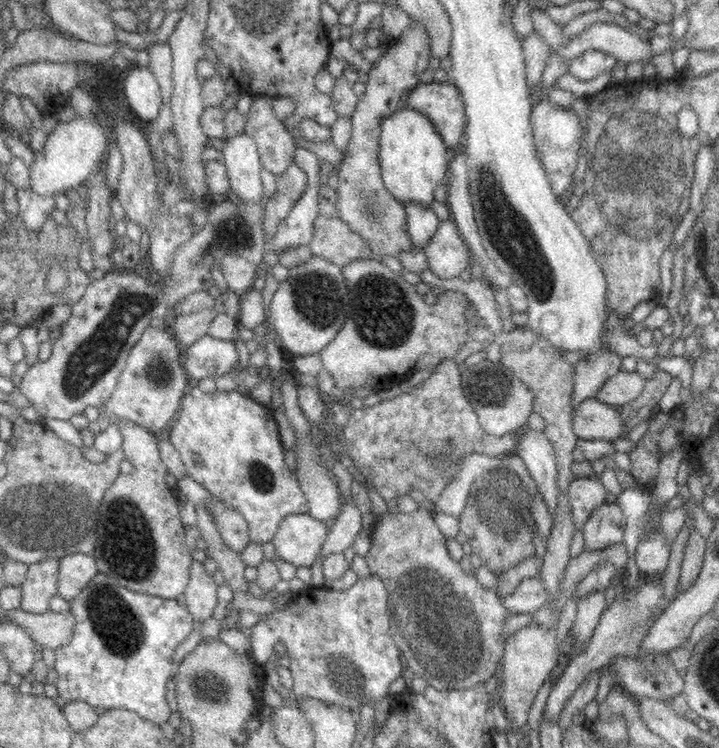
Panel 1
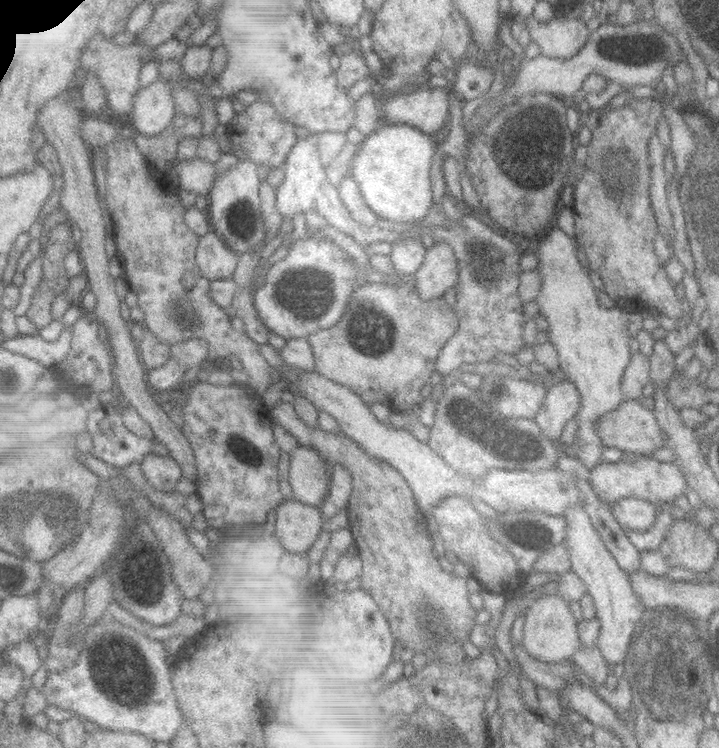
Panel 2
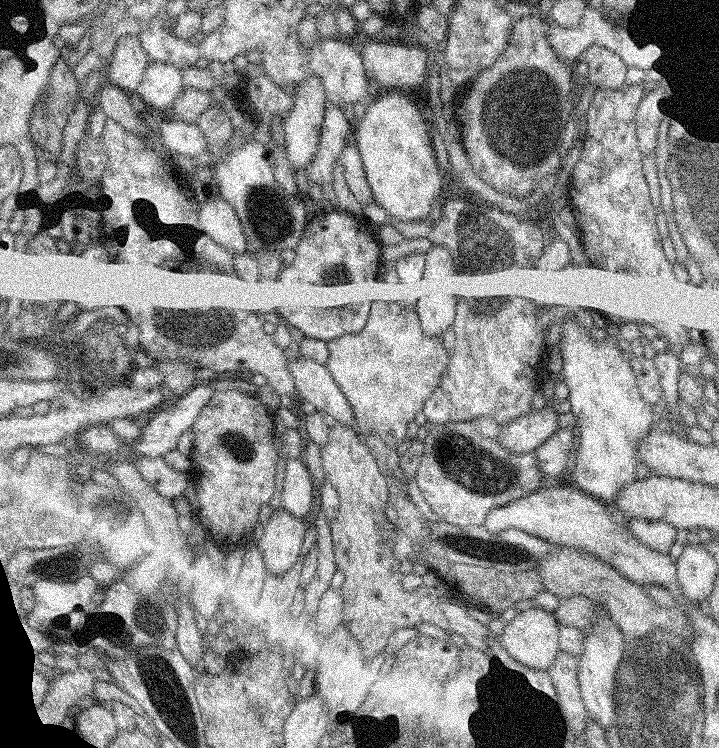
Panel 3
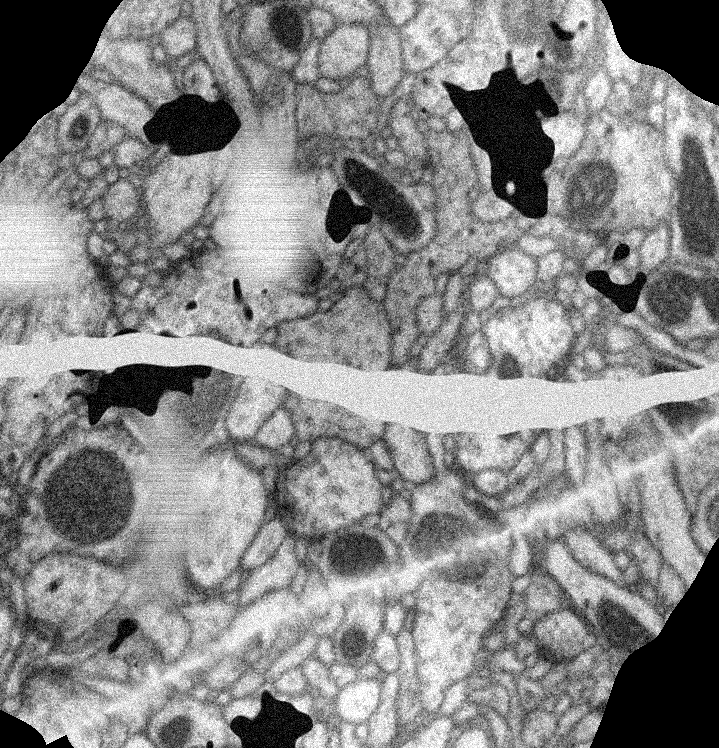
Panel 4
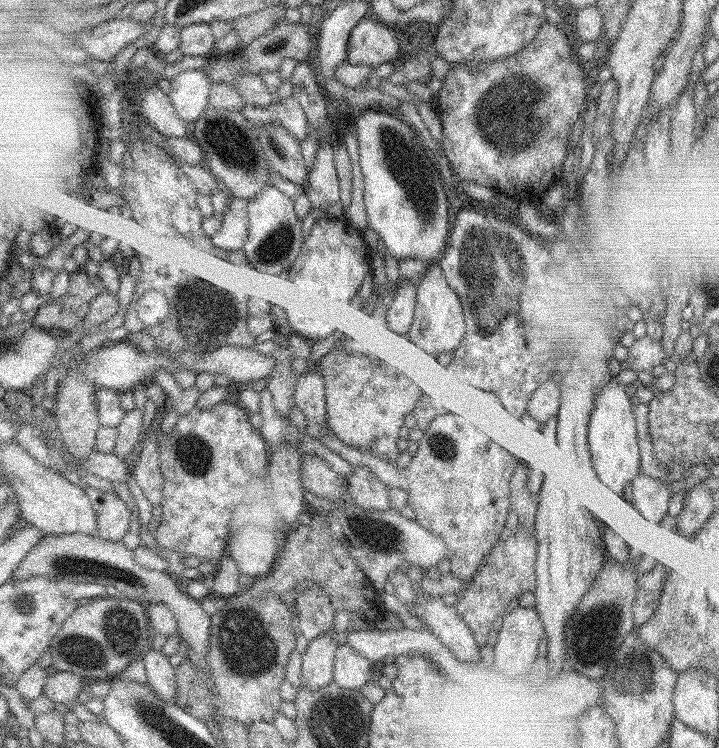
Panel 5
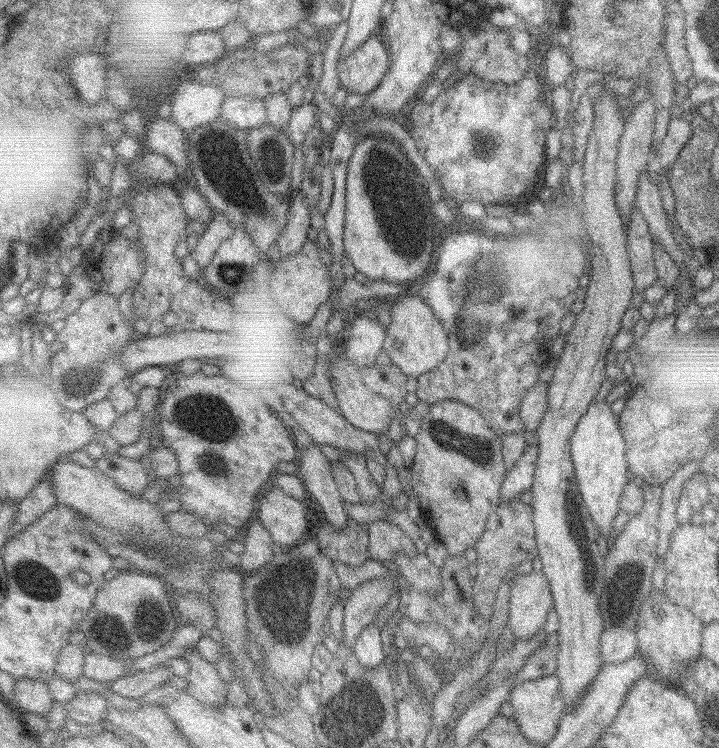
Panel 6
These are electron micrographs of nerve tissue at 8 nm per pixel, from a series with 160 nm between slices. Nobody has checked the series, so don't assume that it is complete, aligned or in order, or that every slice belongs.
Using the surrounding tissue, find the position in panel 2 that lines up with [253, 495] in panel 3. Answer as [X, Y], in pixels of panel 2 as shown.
[254, 489]

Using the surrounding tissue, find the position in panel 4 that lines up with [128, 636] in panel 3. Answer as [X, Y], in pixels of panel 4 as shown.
[711, 298]

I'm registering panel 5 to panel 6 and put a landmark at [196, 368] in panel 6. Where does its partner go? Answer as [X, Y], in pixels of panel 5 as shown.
[194, 386]

